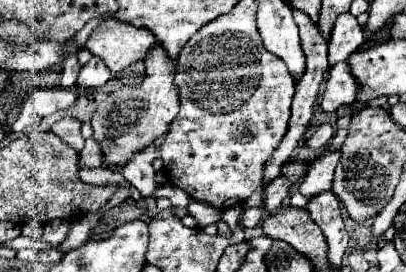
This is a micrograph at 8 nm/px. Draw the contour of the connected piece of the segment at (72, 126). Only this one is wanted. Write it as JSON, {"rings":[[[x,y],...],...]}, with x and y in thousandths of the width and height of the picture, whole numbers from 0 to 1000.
{"rings":[[[153,430],[148,445],[138,445],[128,460],[128,482],[153,511],[163,518],[177,548],[197,555],[207,540],[207,504],[197,489],[197,445],[182,438],[182,430]]]}

